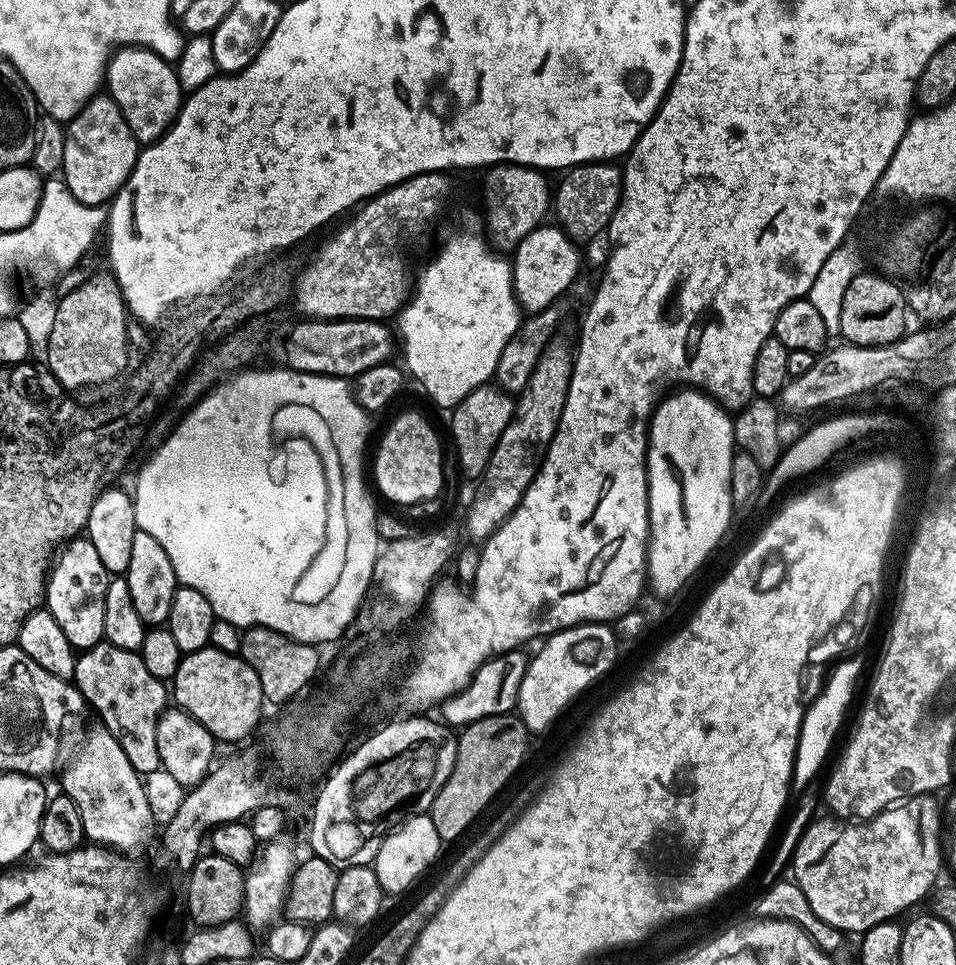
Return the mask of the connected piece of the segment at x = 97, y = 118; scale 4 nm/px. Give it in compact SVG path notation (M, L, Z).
M97 94L73 120L67 121L64 137L66 154L62 179L66 186L78 198L78 202L107 205L117 190L128 181L141 149L130 126L126 126L126 118L122 118L122 110L118 110L111 96Z

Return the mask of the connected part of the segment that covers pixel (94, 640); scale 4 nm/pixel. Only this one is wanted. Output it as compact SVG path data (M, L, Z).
M85 537L70 540L55 557L45 581L45 605L72 647L87 650L104 640L105 596L110 574L98 550Z

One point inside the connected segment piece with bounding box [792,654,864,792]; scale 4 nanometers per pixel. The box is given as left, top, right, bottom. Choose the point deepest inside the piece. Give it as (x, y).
(823, 717)

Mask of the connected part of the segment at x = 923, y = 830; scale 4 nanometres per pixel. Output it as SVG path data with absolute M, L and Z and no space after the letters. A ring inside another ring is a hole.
M932 794L911 795L863 822L814 819L802 834L790 863L791 879L806 894L810 910L842 933L862 934L878 922L896 920L899 912L914 907L924 895L925 899L940 872L940 808L936 799Z

